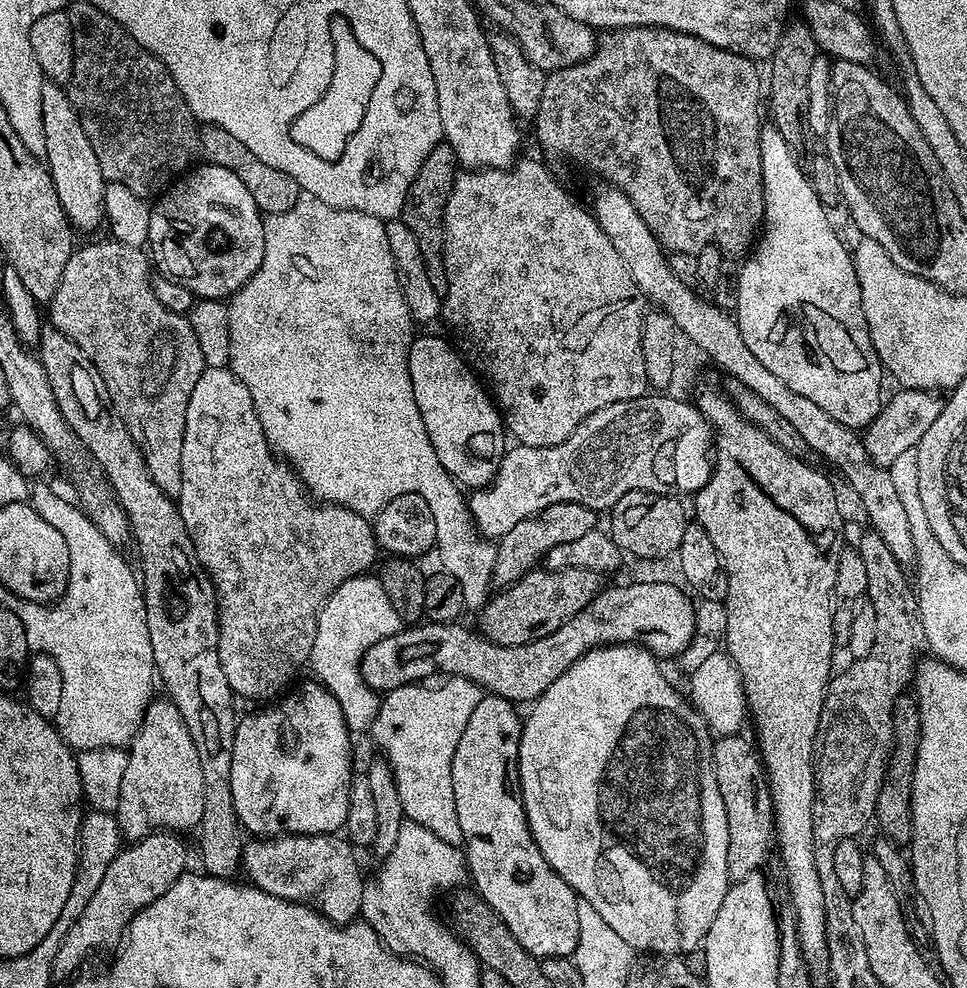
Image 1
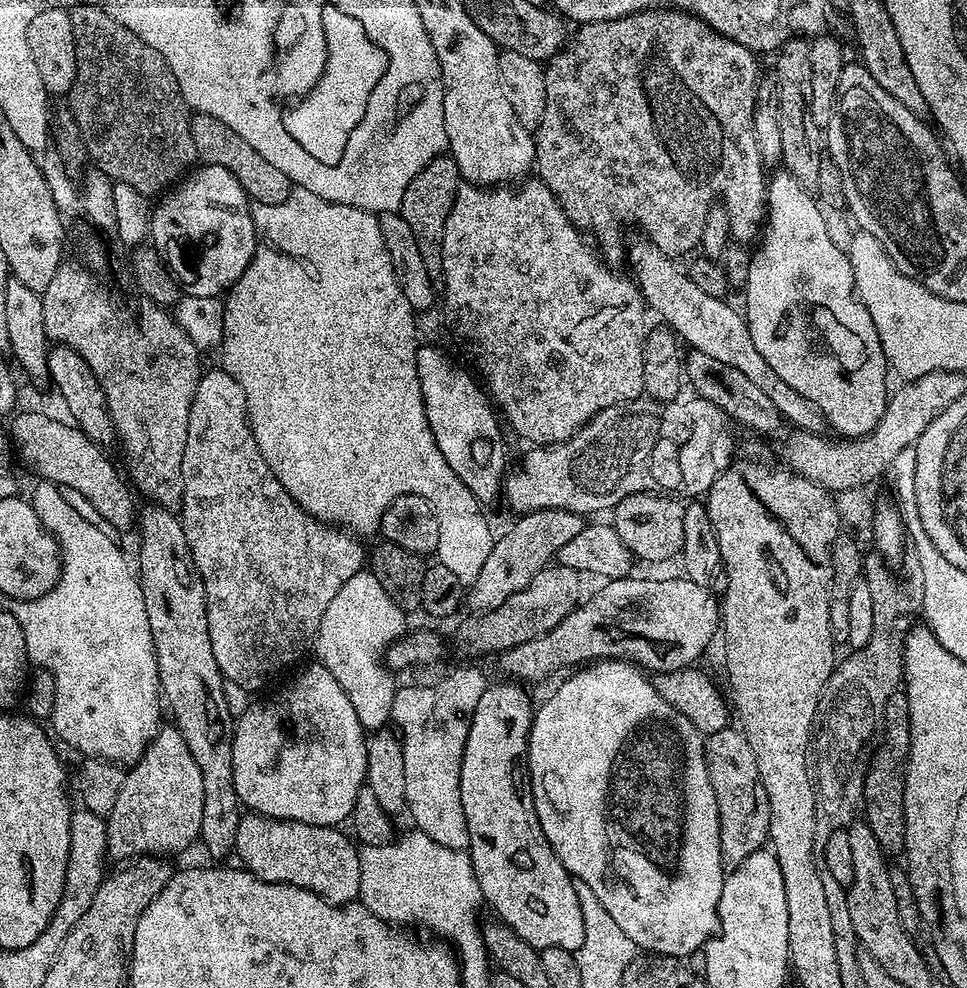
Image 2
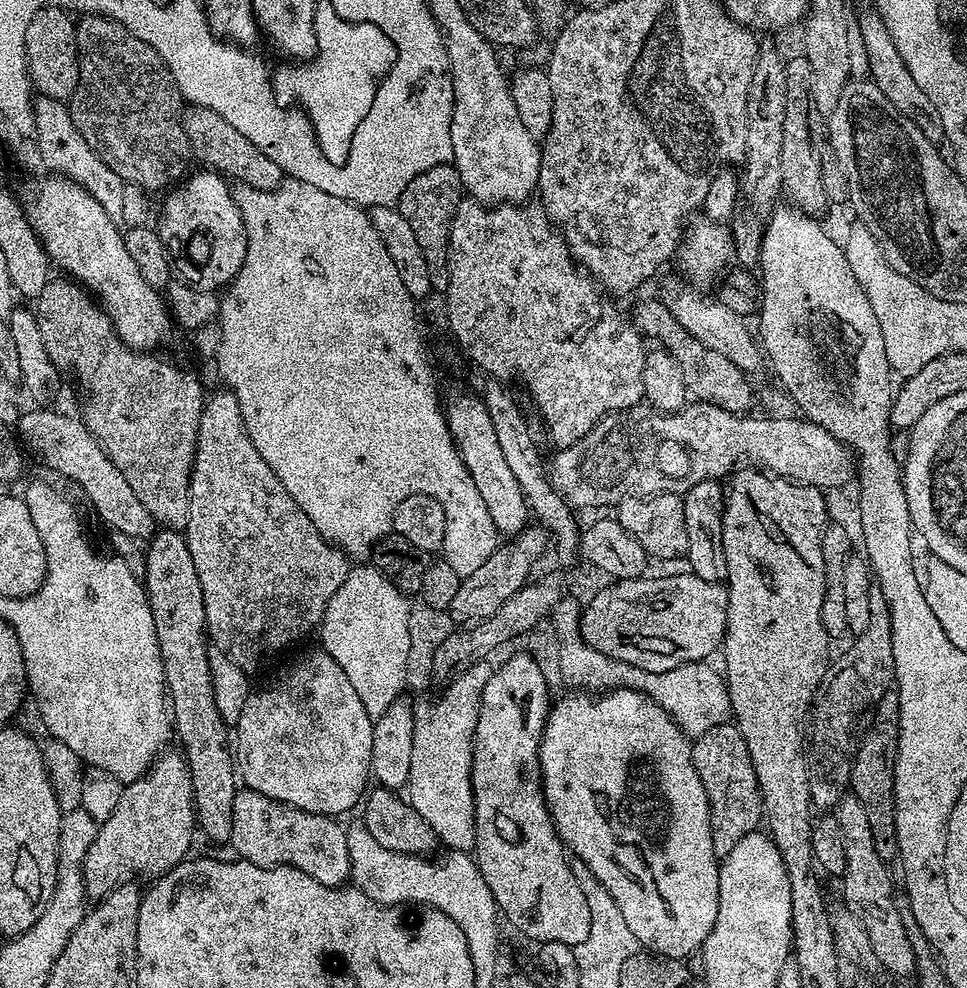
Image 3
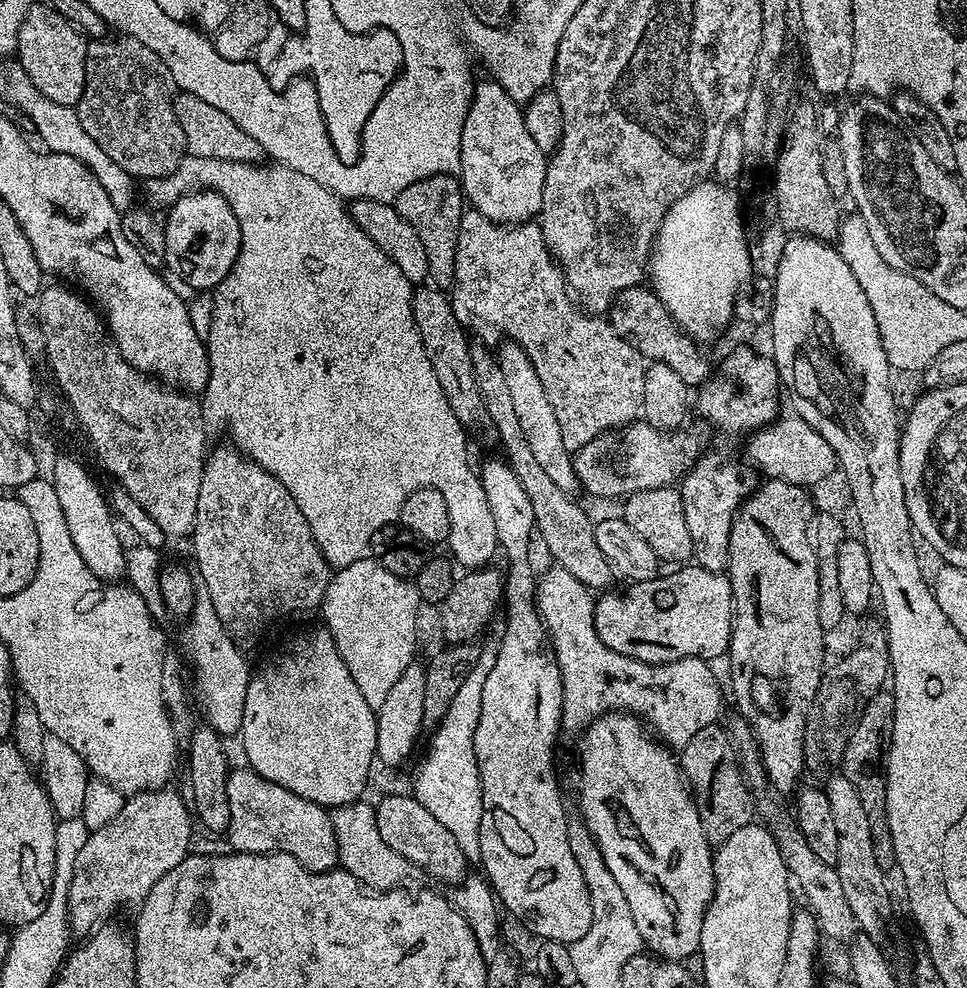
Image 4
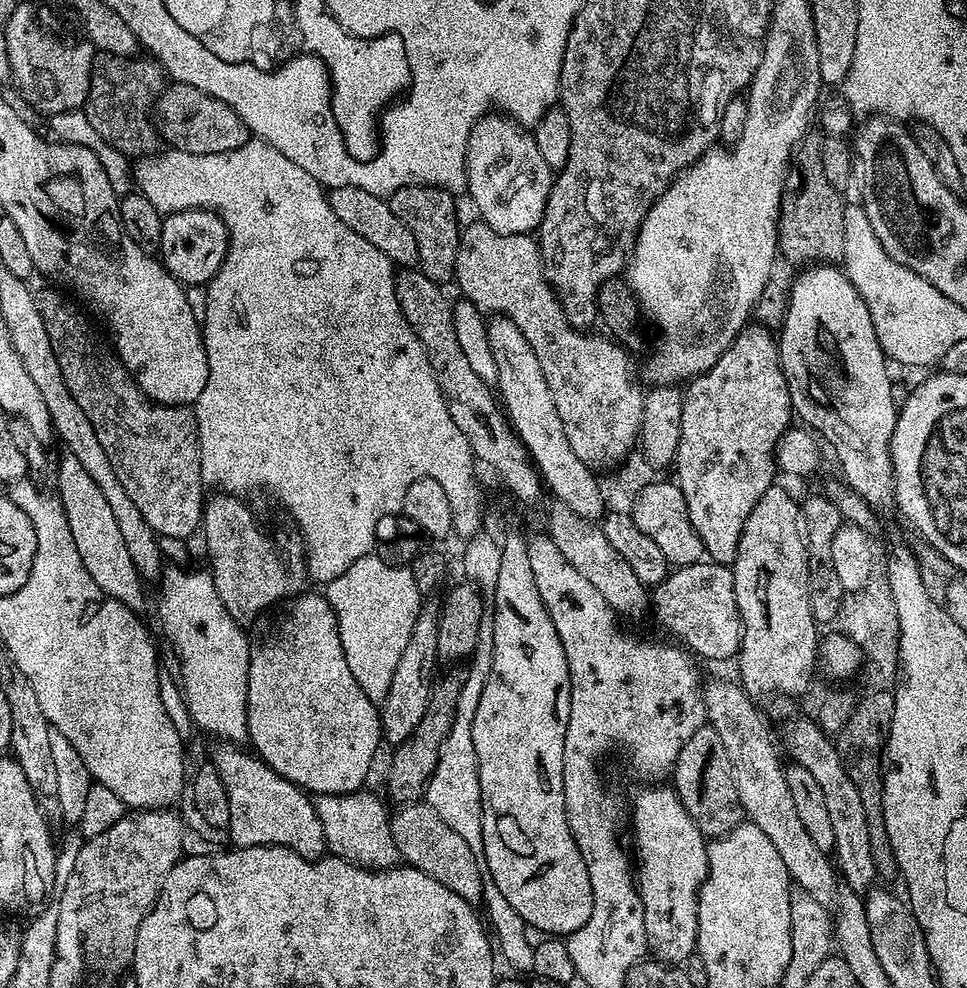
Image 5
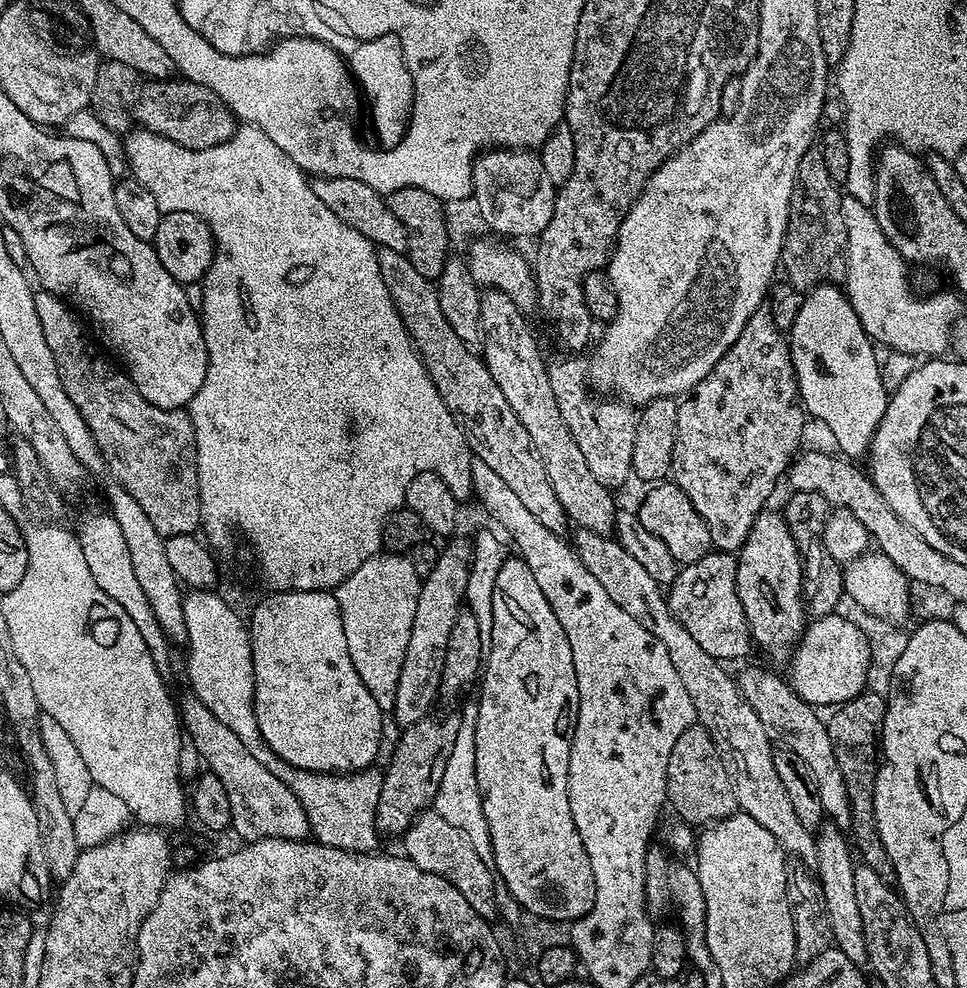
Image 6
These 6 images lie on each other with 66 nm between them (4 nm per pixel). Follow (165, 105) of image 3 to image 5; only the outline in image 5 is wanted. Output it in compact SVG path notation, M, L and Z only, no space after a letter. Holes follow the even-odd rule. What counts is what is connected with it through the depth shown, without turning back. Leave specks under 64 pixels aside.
M97 55L92 61L90 90L84 103L84 111L90 119L90 126L94 127L106 142L110 142L127 156L149 153L156 140L158 141L158 132L150 113L155 109L156 100L166 87L165 69L155 59L140 59L139 55Z

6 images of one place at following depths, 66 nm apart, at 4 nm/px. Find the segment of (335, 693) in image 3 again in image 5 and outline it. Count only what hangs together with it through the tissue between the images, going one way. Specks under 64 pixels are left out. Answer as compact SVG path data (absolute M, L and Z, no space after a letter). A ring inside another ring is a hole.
M311 590L289 599L284 613L272 624L272 629L261 638L260 641L251 645L252 657L248 663L248 740L254 749L255 755L259 756L265 764L268 764L275 772L282 774L291 784L296 784L309 794L316 796L341 796L347 792L359 792L365 787L364 779L372 768L372 759L376 751L382 745L382 733L380 731L380 710L378 704L371 701L363 693L362 687L354 680L350 672L349 663L342 650L342 638L338 634L338 618L330 606L327 595Z

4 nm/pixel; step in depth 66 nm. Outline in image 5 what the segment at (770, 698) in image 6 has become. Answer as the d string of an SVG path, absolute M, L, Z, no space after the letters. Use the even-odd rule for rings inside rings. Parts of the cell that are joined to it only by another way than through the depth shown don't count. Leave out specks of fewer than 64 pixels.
M800 716L797 720L788 720L784 724L784 744L788 747L791 759L810 768L812 775L820 781L824 789L826 807L830 814L830 823L834 829L834 864L842 877L843 883L853 892L864 894L877 883L878 877L874 858L870 855L870 834L866 831L866 816L860 806L859 796L844 777L843 768L836 760L835 752L828 748L825 736L813 727L815 719Z

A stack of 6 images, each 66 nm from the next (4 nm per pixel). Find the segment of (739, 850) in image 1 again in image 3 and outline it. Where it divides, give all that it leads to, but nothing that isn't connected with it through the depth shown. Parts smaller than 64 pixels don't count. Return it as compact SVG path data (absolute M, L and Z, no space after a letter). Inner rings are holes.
M735 723L710 726L692 740L692 757L702 778L702 787L706 789L706 798L710 802L710 830L714 838L714 854L723 858L746 838L746 834L757 831L765 819L764 799L760 796L758 778L754 774L754 762L746 742L736 729Z

